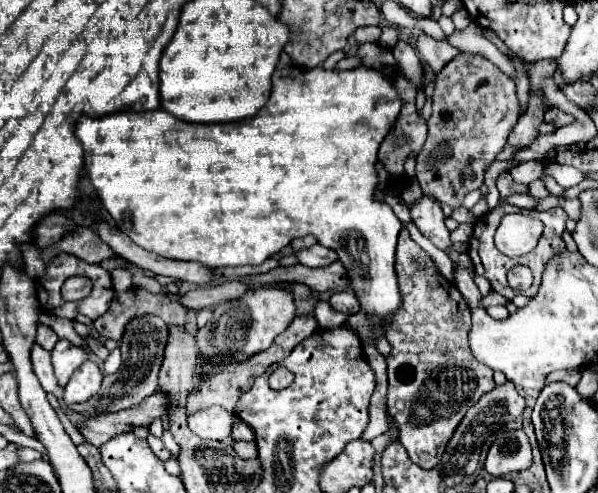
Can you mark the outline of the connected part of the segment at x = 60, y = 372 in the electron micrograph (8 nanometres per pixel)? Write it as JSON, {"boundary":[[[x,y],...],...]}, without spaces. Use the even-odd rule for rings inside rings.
{"boundary":[[[58,341],[56,347],[52,349],[52,367],[54,375],[58,379],[60,387],[66,387],[70,375],[88,359],[88,353],[84,347],[76,347],[70,341]]]}

